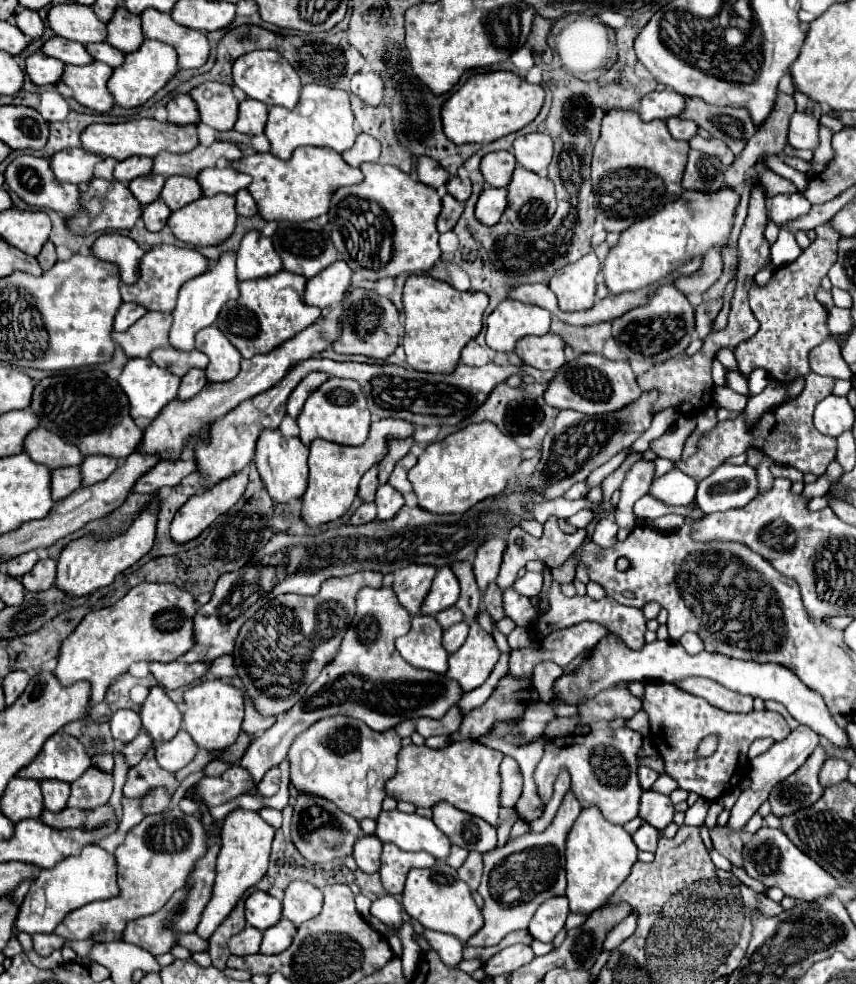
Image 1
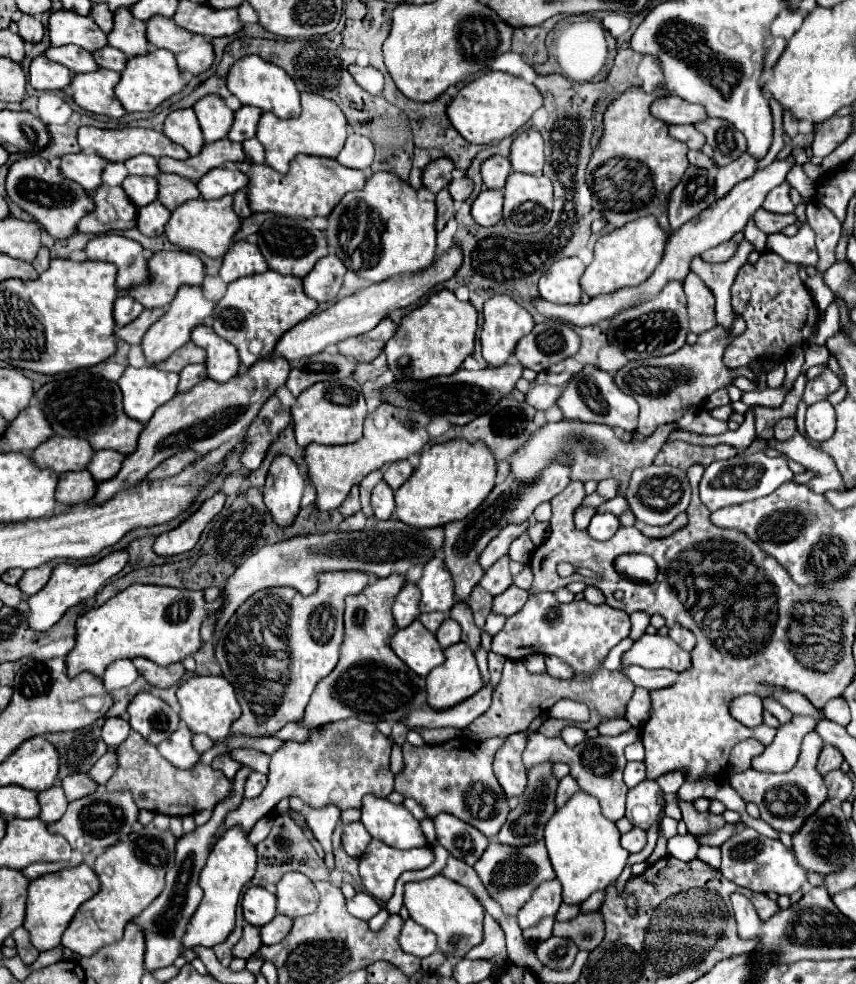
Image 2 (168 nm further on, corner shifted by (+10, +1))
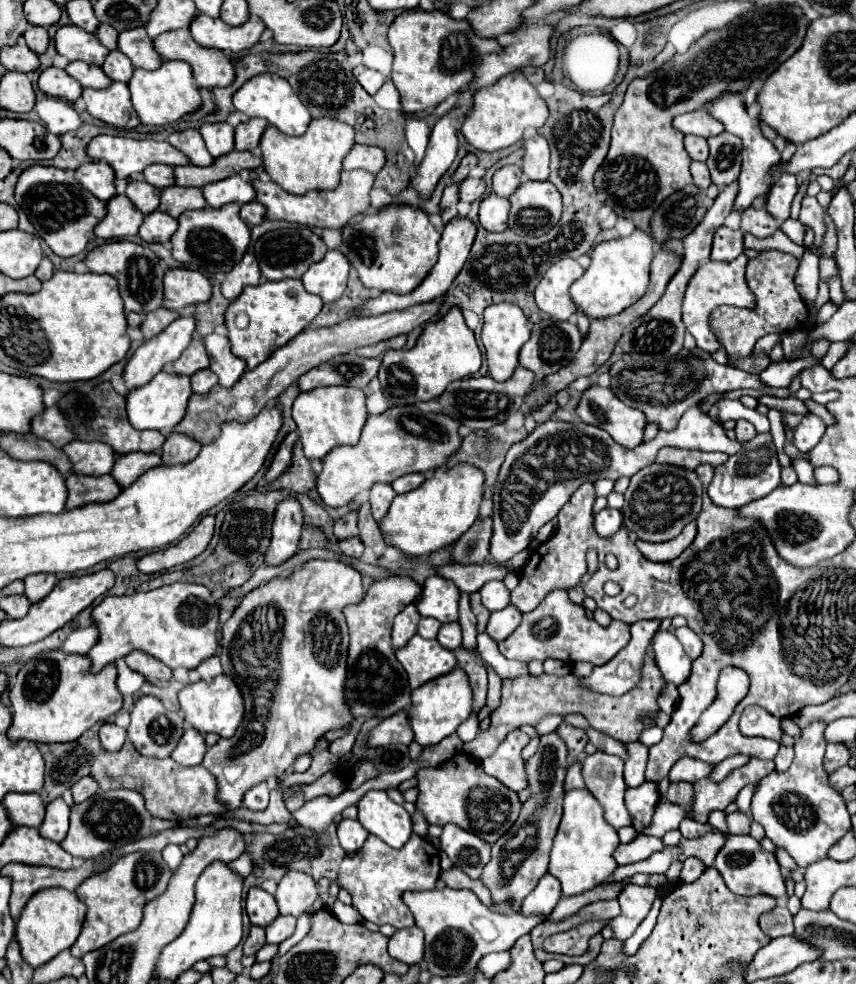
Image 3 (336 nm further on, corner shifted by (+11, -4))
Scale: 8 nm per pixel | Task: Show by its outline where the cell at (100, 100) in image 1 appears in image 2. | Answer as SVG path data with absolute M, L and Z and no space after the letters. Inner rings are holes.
M97 70L89 74L75 74L71 88L73 88L73 100L83 110L91 114L105 114L111 118L125 116L123 104L117 100L113 88L121 80L119 72L113 70Z

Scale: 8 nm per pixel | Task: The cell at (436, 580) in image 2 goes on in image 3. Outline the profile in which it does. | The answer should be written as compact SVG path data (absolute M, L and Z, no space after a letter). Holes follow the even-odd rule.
M432 575L424 581L422 593L416 599L416 607L422 617L434 617L440 623L452 623L458 619L458 597L460 591L454 581Z

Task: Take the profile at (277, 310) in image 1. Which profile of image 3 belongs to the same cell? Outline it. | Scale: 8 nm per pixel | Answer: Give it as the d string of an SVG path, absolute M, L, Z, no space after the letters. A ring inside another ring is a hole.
M282 279L282 281L264 281L256 287L246 287L230 305L226 307L226 327L228 339L232 343L232 353L242 357L248 369L254 369L266 361L276 349L294 339L304 331L310 321L320 313L322 299L310 295L300 279Z

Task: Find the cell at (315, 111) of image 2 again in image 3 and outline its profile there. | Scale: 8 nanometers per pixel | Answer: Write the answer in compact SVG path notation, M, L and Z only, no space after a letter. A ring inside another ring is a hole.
M320 117L312 119L306 133L300 137L284 135L276 127L268 127L260 141L264 169L274 183L284 187L288 193L304 195L310 189L334 189L340 181L342 159L354 145L354 129L342 121Z

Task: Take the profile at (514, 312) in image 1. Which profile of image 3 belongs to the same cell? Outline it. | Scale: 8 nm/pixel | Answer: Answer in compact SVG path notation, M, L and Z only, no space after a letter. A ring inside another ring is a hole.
M500 303L500 305L490 305L488 309L484 309L482 345L486 349L486 363L488 363L488 371L492 379L506 381L514 373L514 369L518 367L518 351L528 339L530 339L530 327L520 307Z

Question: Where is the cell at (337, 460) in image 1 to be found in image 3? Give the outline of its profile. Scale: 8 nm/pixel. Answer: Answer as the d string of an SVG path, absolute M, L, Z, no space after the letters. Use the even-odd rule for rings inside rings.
M390 407L380 415L370 415L358 445L336 447L322 459L316 487L322 501L330 507L348 505L360 491L374 483L392 483L406 473L424 473L442 467L460 447L458 423L444 413L424 413L418 407Z

